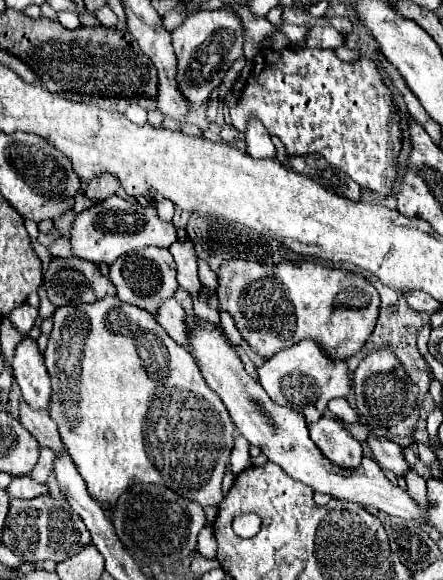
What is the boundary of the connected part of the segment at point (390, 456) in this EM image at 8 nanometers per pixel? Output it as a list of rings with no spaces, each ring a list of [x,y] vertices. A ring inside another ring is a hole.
[[[369,438],[369,446],[373,450],[375,460],[381,464],[381,468],[391,470],[397,478],[405,478],[405,468],[411,468],[405,460],[403,448],[395,442],[385,442],[381,438]],[[379,442],[379,444],[375,444]]]

